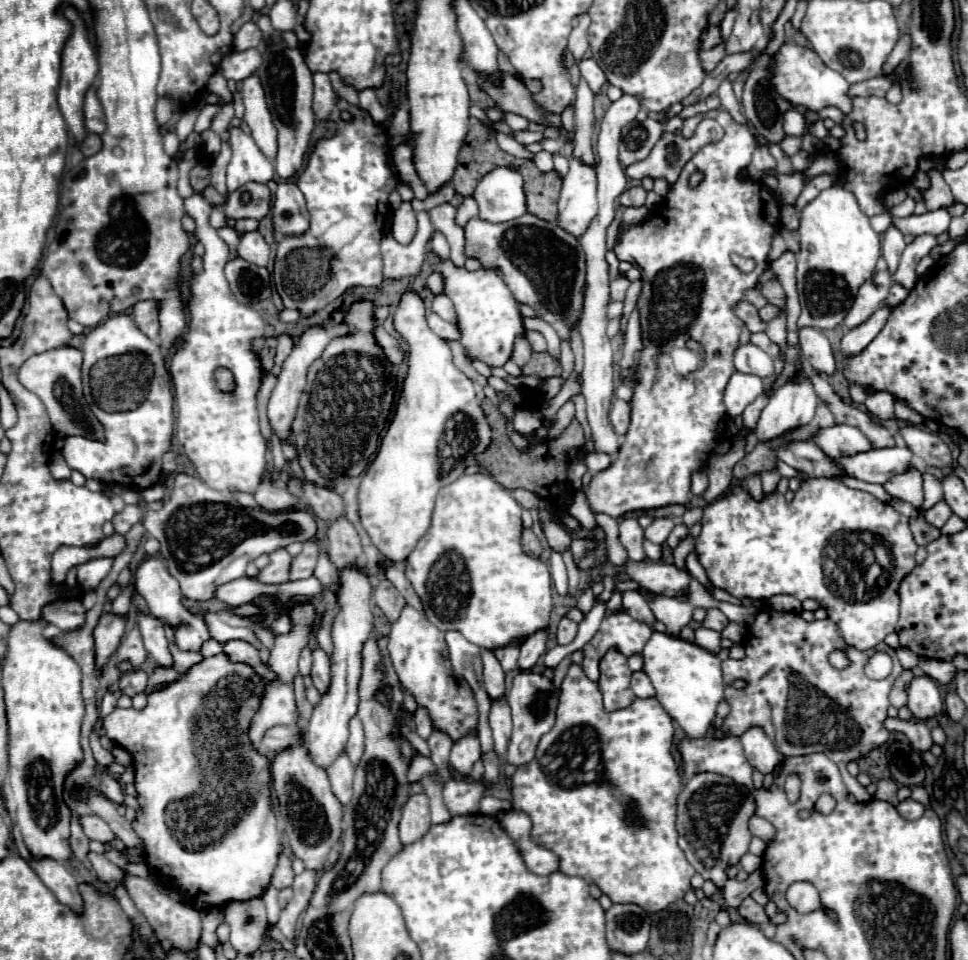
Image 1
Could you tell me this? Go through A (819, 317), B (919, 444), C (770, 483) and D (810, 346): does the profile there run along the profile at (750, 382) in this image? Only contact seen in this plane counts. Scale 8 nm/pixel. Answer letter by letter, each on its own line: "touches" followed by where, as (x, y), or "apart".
A: apart
B: apart
C: apart
D: apart

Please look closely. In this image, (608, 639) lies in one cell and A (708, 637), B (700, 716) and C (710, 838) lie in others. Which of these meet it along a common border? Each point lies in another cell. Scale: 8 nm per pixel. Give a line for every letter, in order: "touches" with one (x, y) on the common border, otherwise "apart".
A: apart
B: touches (645, 644)
C: apart

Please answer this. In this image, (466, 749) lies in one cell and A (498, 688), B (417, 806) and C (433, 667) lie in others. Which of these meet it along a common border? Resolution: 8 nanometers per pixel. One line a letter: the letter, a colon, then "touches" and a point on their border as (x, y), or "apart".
A: apart
B: apart
C: touches (465, 734)

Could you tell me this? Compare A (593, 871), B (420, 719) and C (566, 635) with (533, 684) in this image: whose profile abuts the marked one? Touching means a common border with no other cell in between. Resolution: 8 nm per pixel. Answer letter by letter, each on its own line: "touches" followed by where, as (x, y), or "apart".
A: touches (546, 733)
B: apart
C: apart

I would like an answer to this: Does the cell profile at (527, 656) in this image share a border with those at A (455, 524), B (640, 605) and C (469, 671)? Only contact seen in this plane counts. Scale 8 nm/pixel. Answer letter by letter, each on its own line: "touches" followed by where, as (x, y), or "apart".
A: touches (536, 631)
B: apart
C: apart

